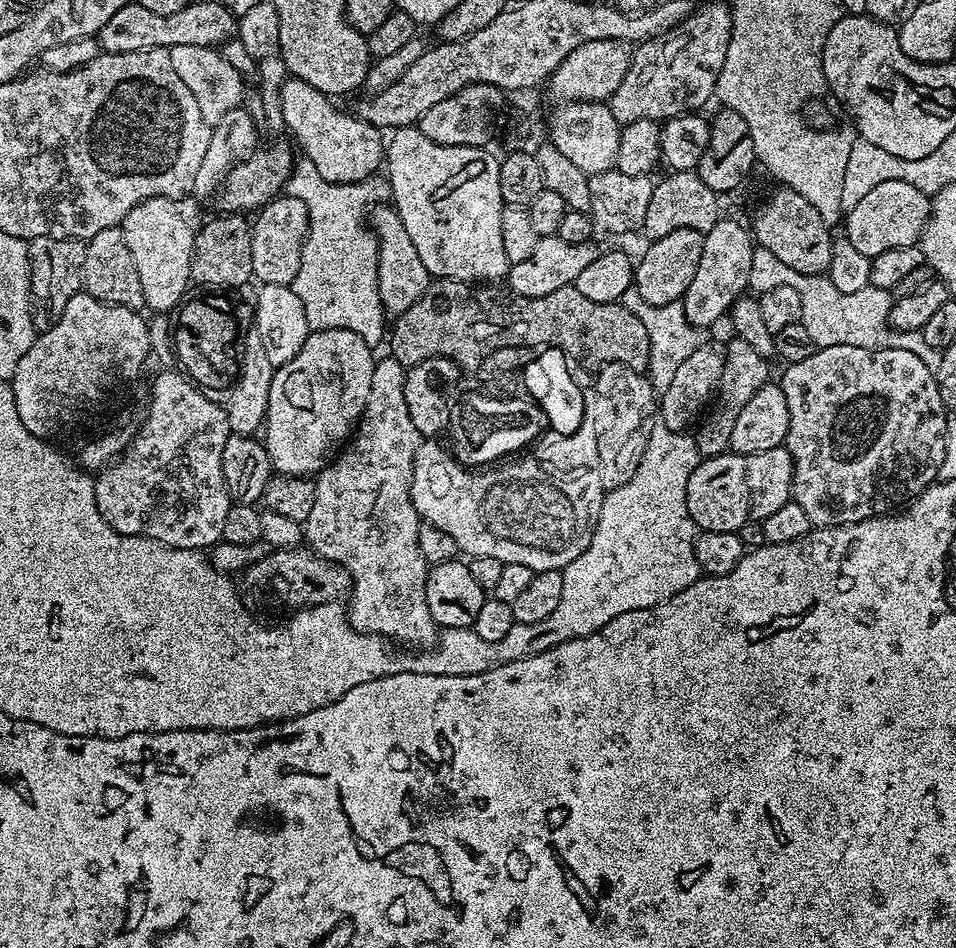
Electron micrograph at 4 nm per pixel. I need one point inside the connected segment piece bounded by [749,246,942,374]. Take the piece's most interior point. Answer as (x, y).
(832, 316)

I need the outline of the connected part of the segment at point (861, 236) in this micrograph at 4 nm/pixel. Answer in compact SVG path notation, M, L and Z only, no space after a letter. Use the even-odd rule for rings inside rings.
M878 182L870 194L858 201L858 206L847 209L842 220L843 235L860 256L871 258L886 250L898 250L898 246L910 246L919 241L931 208L929 193L918 190L918 186L910 186L910 182Z

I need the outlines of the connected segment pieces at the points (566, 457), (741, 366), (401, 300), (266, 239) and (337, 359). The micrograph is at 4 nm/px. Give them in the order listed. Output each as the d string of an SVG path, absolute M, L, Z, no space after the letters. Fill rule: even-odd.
M588 414L585 419L588 424L583 421L579 426L580 436L552 438L545 448L513 464L504 462L487 470L469 470L452 452L436 444L440 442L421 443L412 467L412 501L416 513L423 523L446 530L465 557L498 558L503 564L519 562L521 566L530 566L533 574L564 569L590 546L606 491L598 462L598 438L594 438L594 418Z
M737 338L731 340L728 349L725 347L722 352L724 357L722 378L720 379L720 387L714 396L714 403L707 415L694 428L696 448L704 458L723 456L731 449L730 430L734 430L734 421L738 419L742 406L746 406L746 402L750 402L750 398L754 398L754 394L758 394L758 390L762 390L762 386L769 383L770 380L770 376L768 376L770 360L758 354L749 343Z
M376 206L370 212L370 227L380 241L380 297L385 313L389 317L401 316L410 306L422 297L428 288L430 277L426 266L422 266L422 258L418 258L418 249L410 242L410 234L406 234L406 226L402 226L402 218L392 206Z
M287 194L269 200L255 213L252 225L251 270L253 279L261 285L290 286L301 266L302 246L308 233L306 202Z
M345 328L309 331L302 350L298 350L290 362L279 365L273 371L268 395L268 415L262 428L262 443L268 449L273 469L279 475L311 477L319 473L321 468L327 468L333 457L341 451L342 445L359 425L370 398L374 363L372 352L373 349L363 338Z

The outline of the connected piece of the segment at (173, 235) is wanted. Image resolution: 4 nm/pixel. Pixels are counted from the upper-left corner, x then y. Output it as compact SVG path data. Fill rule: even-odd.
M164 196L143 200L126 214L122 225L141 279L144 303L158 312L173 311L183 301L191 281L194 228L180 213L180 206Z

